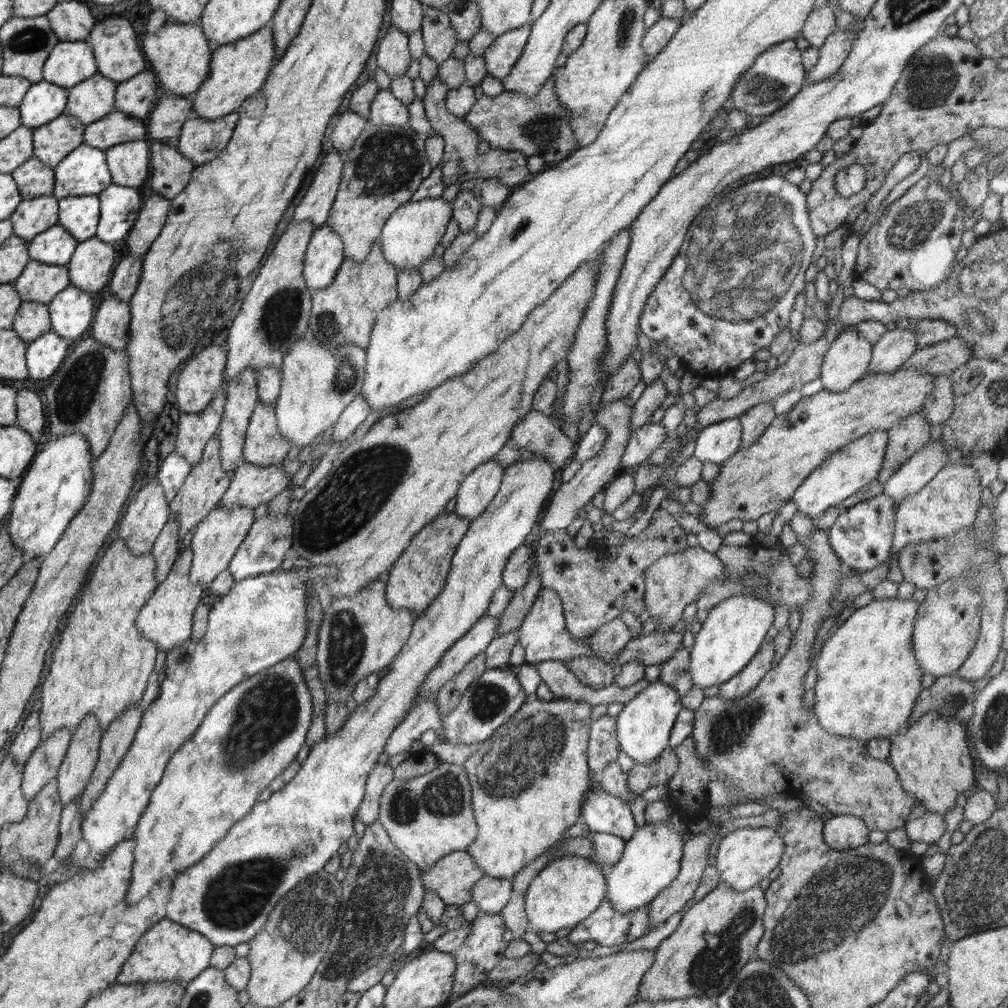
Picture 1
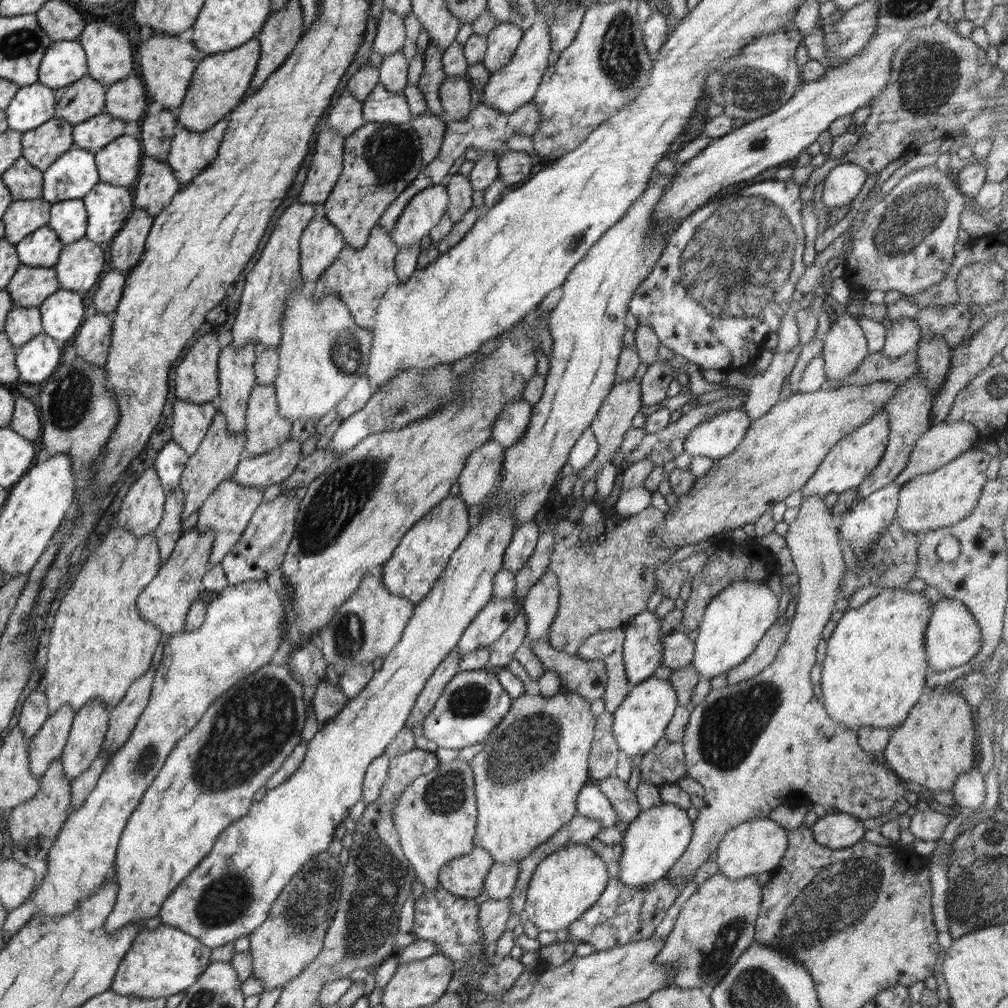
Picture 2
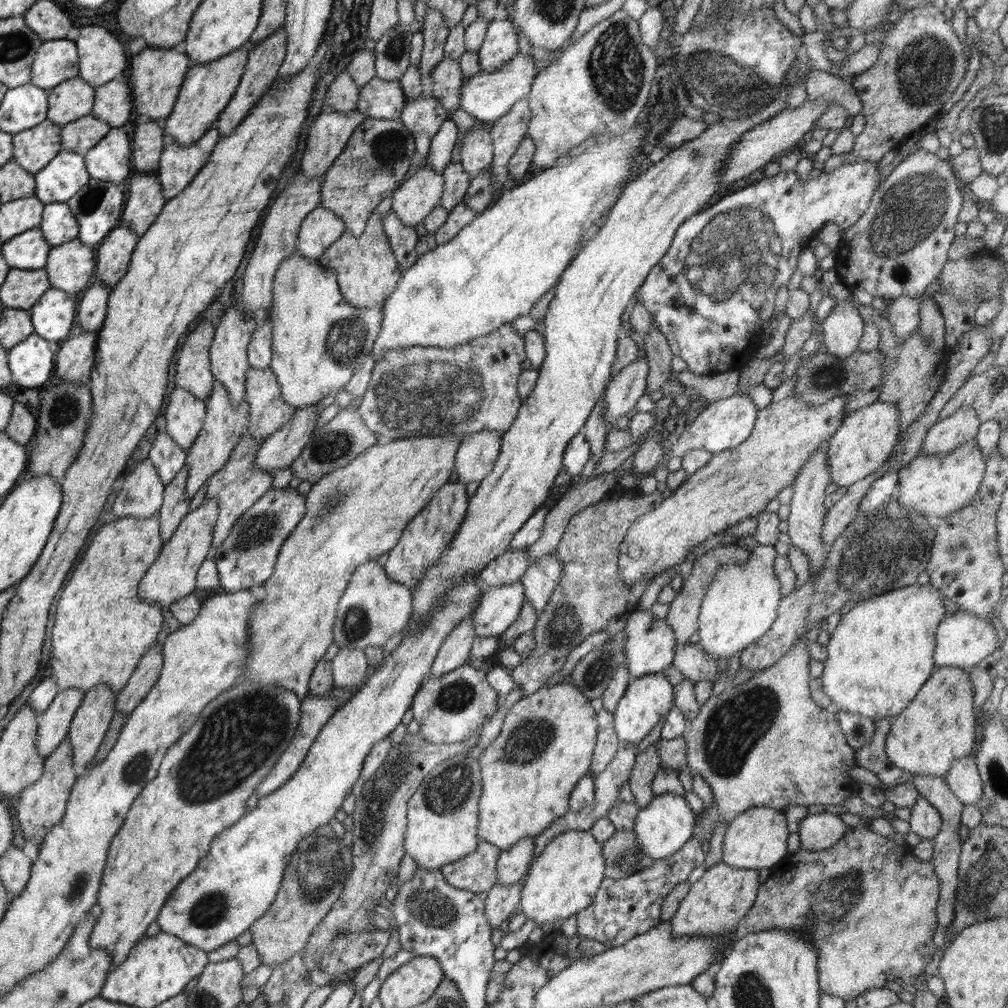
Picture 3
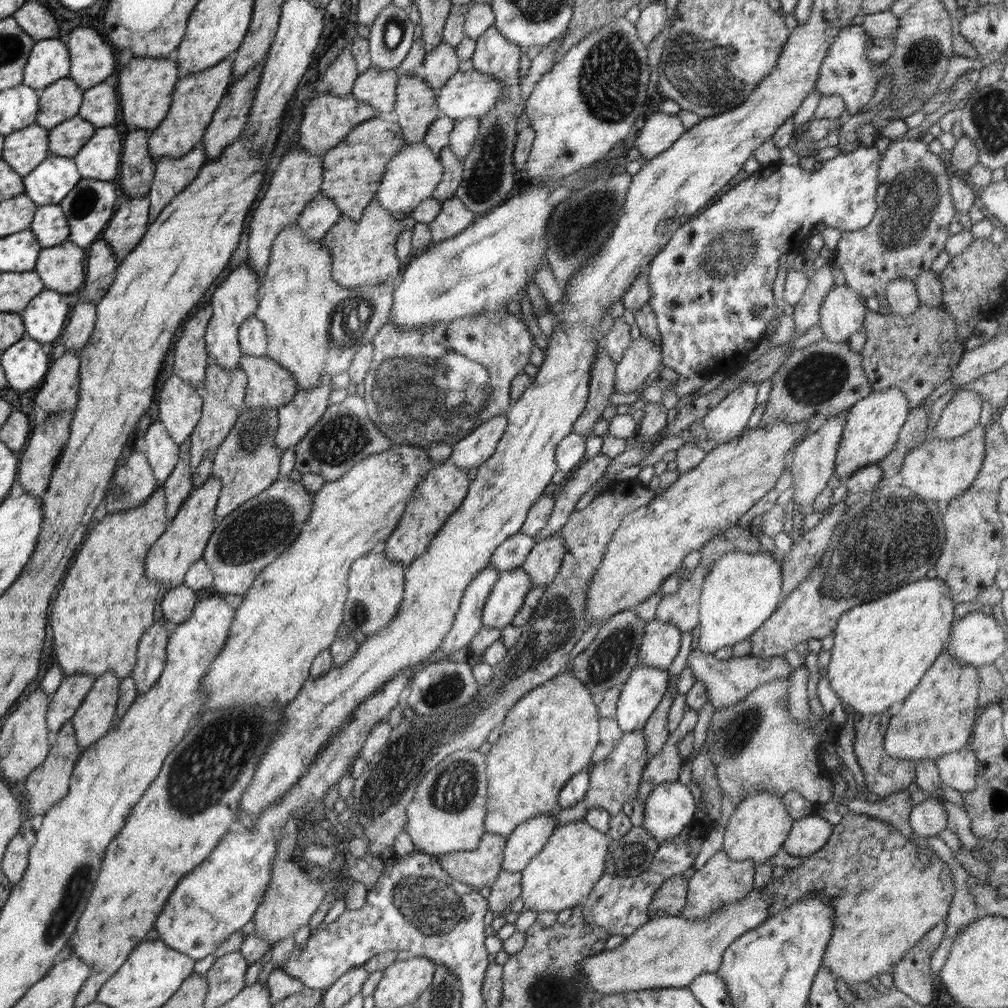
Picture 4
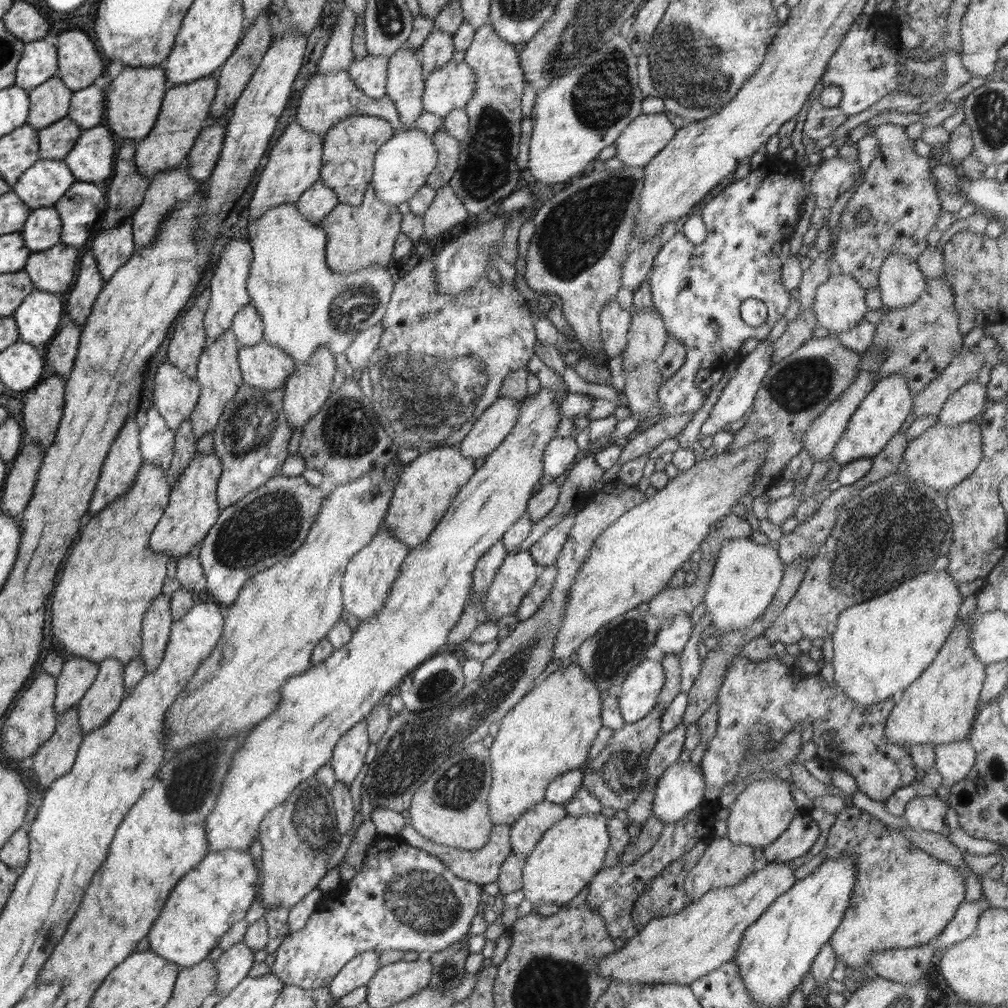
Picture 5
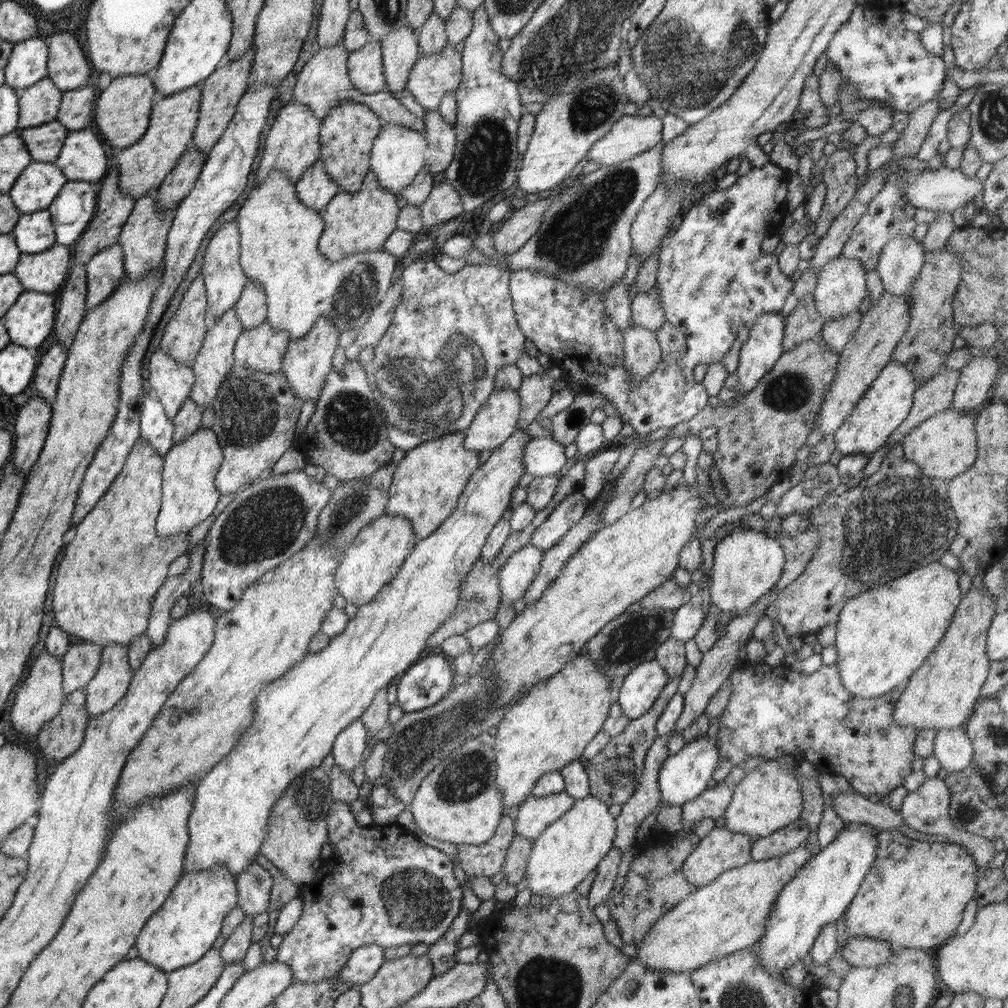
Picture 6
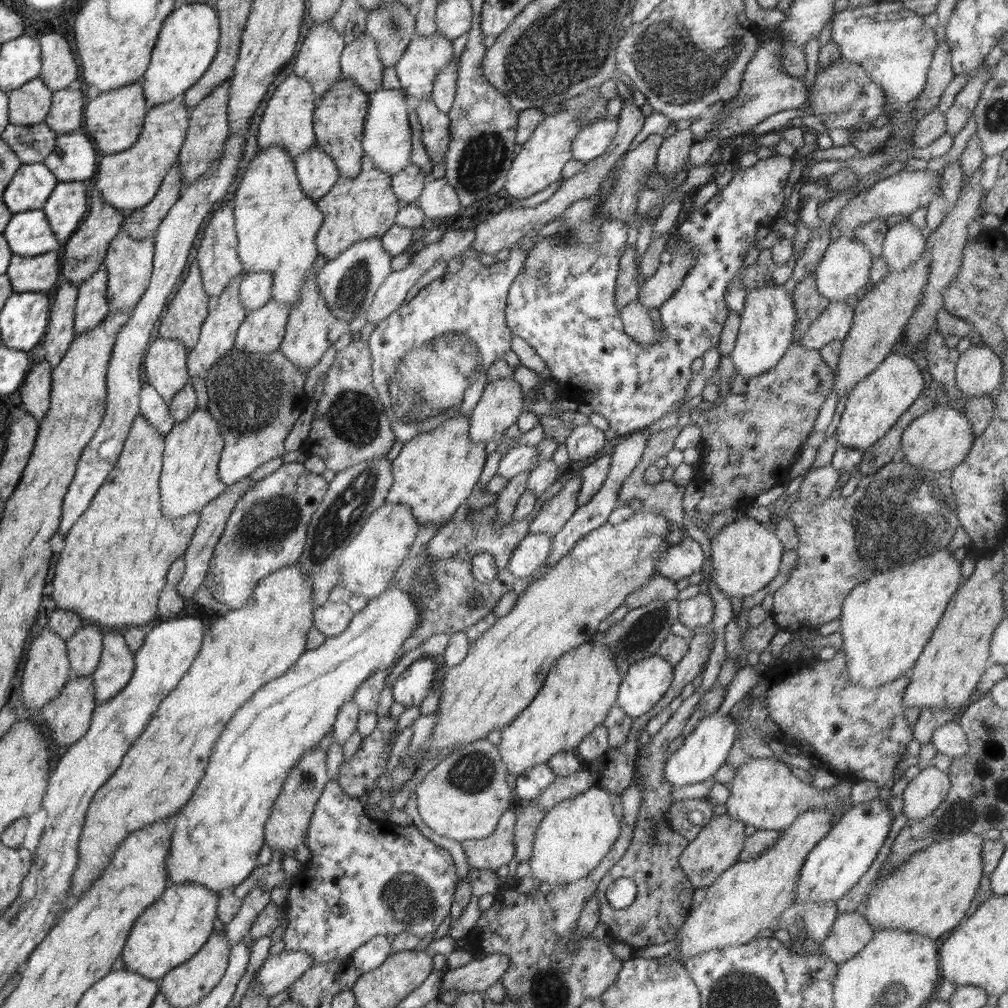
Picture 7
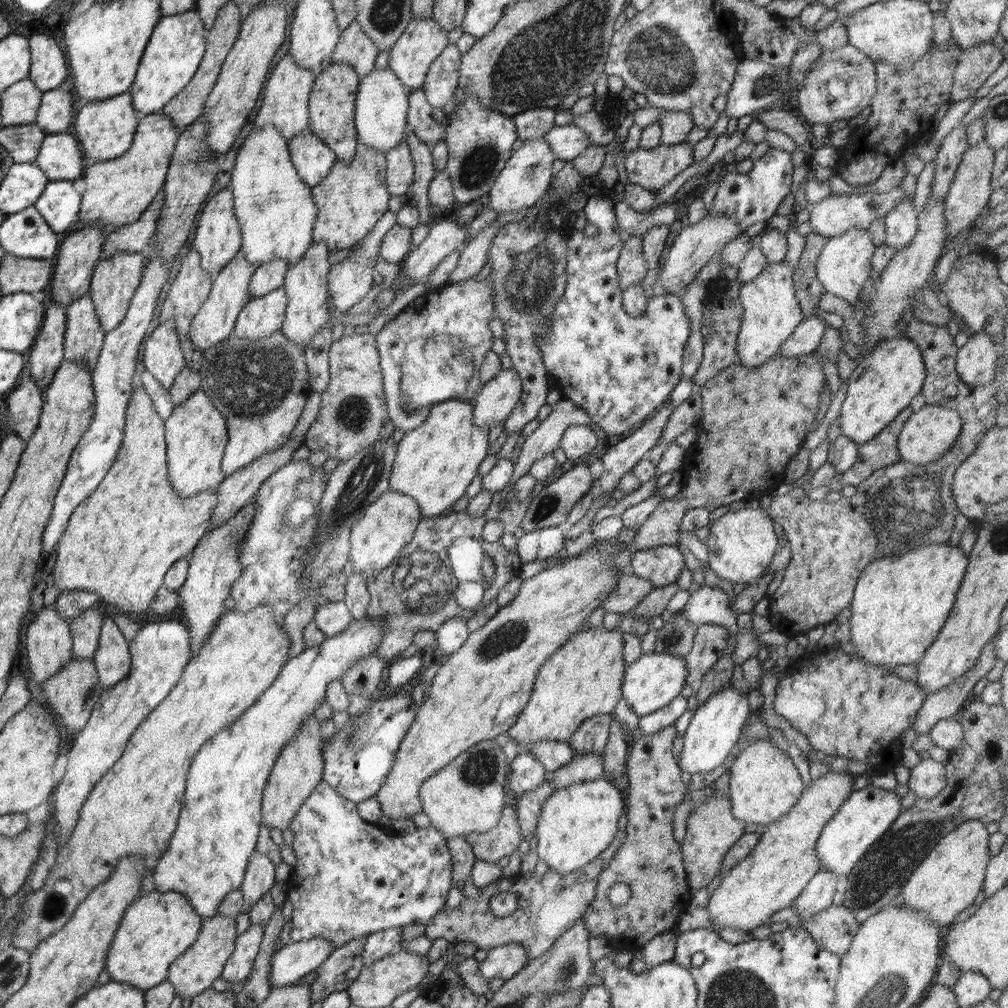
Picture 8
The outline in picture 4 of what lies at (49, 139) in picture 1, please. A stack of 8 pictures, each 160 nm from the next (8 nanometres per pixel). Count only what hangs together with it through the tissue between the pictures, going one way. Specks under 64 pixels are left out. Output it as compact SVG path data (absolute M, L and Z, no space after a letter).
M32 123L5 135L1 159L20 176L32 172L49 154L49 131Z

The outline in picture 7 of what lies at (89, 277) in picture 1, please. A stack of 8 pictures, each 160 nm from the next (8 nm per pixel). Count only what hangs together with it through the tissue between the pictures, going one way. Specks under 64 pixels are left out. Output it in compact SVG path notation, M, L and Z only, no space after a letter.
M58 250L36 256L20 256L12 253L7 271L14 293L48 292L61 272Z

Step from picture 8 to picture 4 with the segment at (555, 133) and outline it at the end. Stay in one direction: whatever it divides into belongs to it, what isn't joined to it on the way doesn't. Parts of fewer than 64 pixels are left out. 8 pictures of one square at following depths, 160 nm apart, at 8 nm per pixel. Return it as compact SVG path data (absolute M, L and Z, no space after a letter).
M655 112L646 118L645 124L635 140L635 147L641 156L649 161L657 154L668 150L685 130L678 115Z

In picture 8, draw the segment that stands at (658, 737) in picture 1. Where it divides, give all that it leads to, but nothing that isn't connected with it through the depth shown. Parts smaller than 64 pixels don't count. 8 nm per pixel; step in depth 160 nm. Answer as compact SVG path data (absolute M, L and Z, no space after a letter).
M655 651L652 654L644 654L633 664L625 667L622 685L623 698L637 716L652 714L670 704L674 698L680 695L680 691L685 686L686 675L687 668L684 658L664 653L659 654Z

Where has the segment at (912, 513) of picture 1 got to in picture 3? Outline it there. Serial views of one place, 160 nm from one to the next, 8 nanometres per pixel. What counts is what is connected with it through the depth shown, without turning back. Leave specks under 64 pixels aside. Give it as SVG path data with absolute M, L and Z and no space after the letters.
M974 439L956 446L946 456L919 455L904 465L898 472L896 494L904 510L914 510L926 518L946 518L968 506L978 492L984 473L985 460Z

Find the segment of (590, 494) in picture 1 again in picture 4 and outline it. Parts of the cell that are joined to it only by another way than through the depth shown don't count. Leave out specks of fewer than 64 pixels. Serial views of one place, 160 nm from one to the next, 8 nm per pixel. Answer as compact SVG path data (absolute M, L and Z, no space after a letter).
M644 335L632 339L615 368L615 391L632 393L641 389L661 364L661 347L653 340Z

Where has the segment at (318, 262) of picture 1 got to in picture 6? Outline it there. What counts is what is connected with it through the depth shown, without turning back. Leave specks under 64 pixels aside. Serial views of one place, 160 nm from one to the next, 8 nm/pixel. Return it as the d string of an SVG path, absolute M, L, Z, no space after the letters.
M320 161L302 174L302 178L295 184L295 189L300 202L316 212L322 210L340 190L339 186L330 180Z

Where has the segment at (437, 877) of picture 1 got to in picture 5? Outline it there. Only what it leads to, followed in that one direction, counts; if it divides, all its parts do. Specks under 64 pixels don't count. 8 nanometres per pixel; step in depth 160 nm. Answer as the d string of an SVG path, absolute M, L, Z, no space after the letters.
M409 824L404 825L400 831L402 840L413 846L414 848L424 849L430 856L436 857L440 860L456 878L466 880L467 882L484 886L489 883L496 882L500 875L502 864L506 861L513 848L510 840L511 826L507 824L495 824L490 831L488 842L476 851L468 851L463 848L454 848L446 845L436 844L430 839L424 838L413 826Z

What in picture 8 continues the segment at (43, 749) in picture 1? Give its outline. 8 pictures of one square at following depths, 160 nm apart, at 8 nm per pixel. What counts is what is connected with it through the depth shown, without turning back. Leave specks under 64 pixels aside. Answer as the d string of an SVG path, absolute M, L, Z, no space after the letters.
M98 607L82 611L78 616L68 620L68 626L73 638L73 658L93 659L100 638L101 626L104 617L98 611Z

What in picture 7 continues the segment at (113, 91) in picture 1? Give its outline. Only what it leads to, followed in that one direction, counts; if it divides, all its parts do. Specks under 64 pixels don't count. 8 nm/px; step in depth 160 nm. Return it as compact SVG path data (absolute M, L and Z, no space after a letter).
M39 77L8 92L9 123L15 125L40 124L51 107L53 90Z

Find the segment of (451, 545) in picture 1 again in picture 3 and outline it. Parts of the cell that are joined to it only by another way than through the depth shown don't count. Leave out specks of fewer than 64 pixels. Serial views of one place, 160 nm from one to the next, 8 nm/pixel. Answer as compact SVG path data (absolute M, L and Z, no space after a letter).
M458 479L445 482L436 494L407 524L394 548L388 551L388 558L383 565L384 572L396 582L407 586L411 592L419 583L423 572L437 563L439 556L447 549L448 543L456 534L464 521L468 509L469 498L465 484Z

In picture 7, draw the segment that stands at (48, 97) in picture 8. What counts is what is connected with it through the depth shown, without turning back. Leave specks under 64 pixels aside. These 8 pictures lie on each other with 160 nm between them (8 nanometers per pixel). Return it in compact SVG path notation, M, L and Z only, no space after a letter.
M81 90L53 91L52 104L43 120L54 132L74 133L84 120L86 97Z

